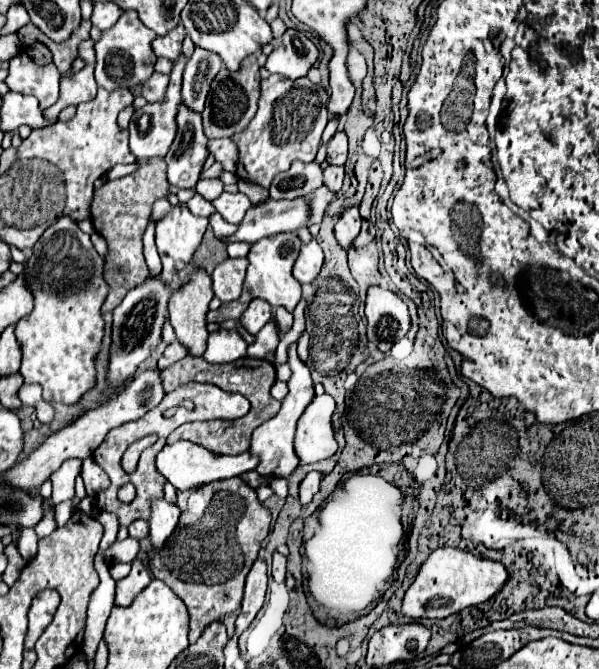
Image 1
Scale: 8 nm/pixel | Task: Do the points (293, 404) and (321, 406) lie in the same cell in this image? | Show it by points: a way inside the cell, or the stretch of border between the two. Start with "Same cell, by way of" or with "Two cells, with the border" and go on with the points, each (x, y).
Two cells, with the border (299, 466), (299, 458), (297, 458), (296, 450), (294, 449), (297, 424), (315, 395)

